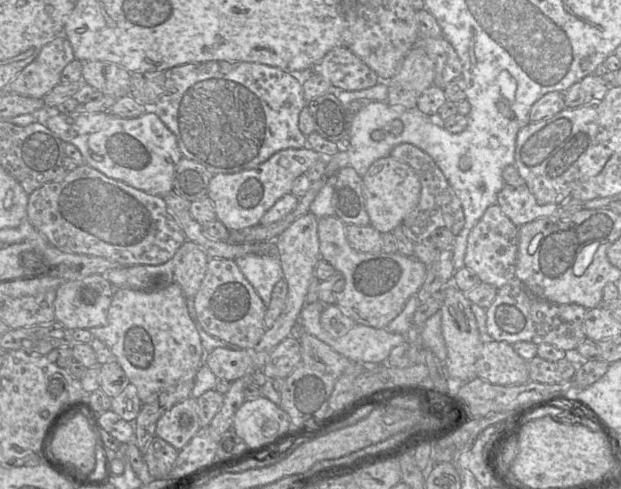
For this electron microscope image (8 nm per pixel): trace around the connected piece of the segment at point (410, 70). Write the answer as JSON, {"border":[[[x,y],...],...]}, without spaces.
{"border":[[[412,47],[397,73],[387,81],[391,105],[416,108],[421,94],[434,85],[435,66],[426,51]]]}

